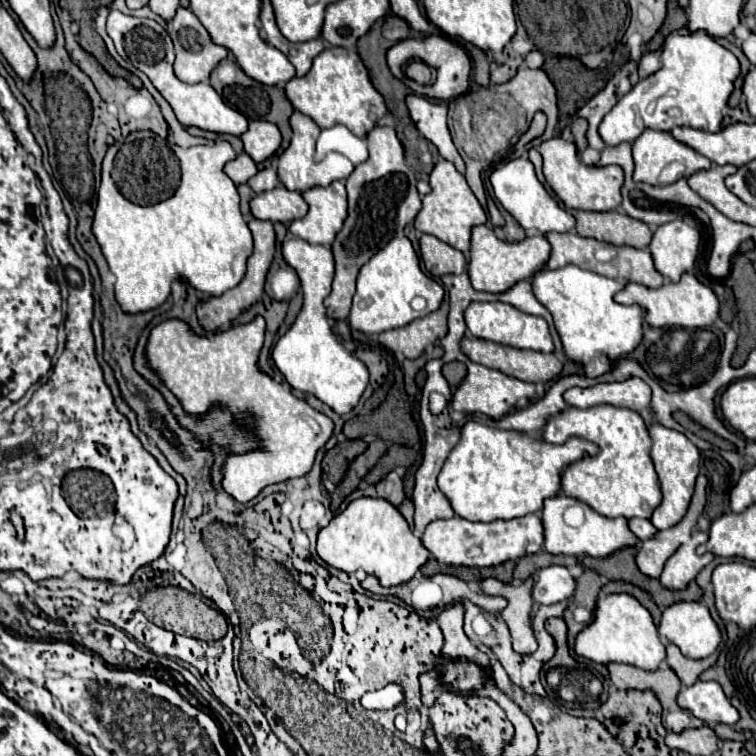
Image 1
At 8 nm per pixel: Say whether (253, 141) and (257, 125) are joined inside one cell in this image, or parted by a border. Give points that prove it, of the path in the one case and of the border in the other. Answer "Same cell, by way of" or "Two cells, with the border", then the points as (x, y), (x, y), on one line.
Same cell, by way of (254, 133)

